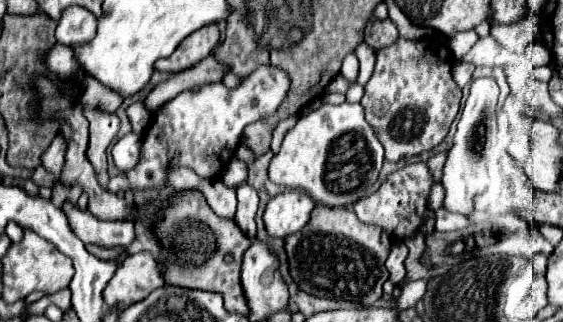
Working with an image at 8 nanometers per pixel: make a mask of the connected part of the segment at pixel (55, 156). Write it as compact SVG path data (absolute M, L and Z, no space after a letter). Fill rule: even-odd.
M58 134L50 148L44 152L42 156L42 166L52 172L54 175L54 183L58 183L60 179L60 172L62 172L62 166L64 166L64 154L66 154L66 142L62 140L62 136Z

